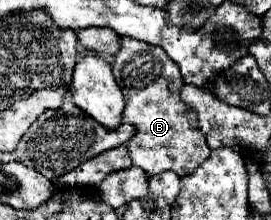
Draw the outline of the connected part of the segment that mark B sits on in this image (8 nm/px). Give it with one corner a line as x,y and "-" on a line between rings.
121,37
121,47
115,53
113,75
127,103
123,121
137,125
137,137
127,145
133,165
141,167
147,175
175,171
183,177
193,173
209,157
211,149
197,127
197,113
181,101
181,87
185,81
169,55
161,47

